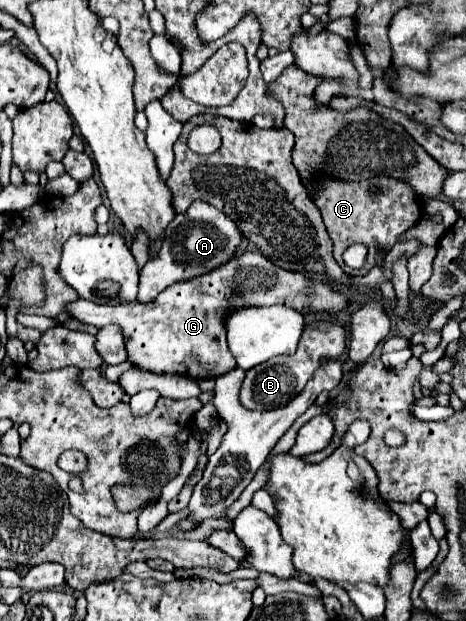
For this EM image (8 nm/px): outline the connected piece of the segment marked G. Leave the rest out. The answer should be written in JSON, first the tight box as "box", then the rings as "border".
{"box":[67,252,347,378],"border":[[[245,252],[211,274],[203,274],[185,282],[171,284],[149,304],[95,304],[79,298],[67,310],[83,324],[97,328],[117,324],[125,338],[127,358],[133,366],[155,374],[179,374],[189,378],[217,378],[235,368],[235,358],[225,344],[225,328],[221,324],[225,308],[289,304],[307,312],[339,312],[347,306],[347,298],[333,292],[329,284],[315,284],[303,274],[287,272],[257,252]]]}

